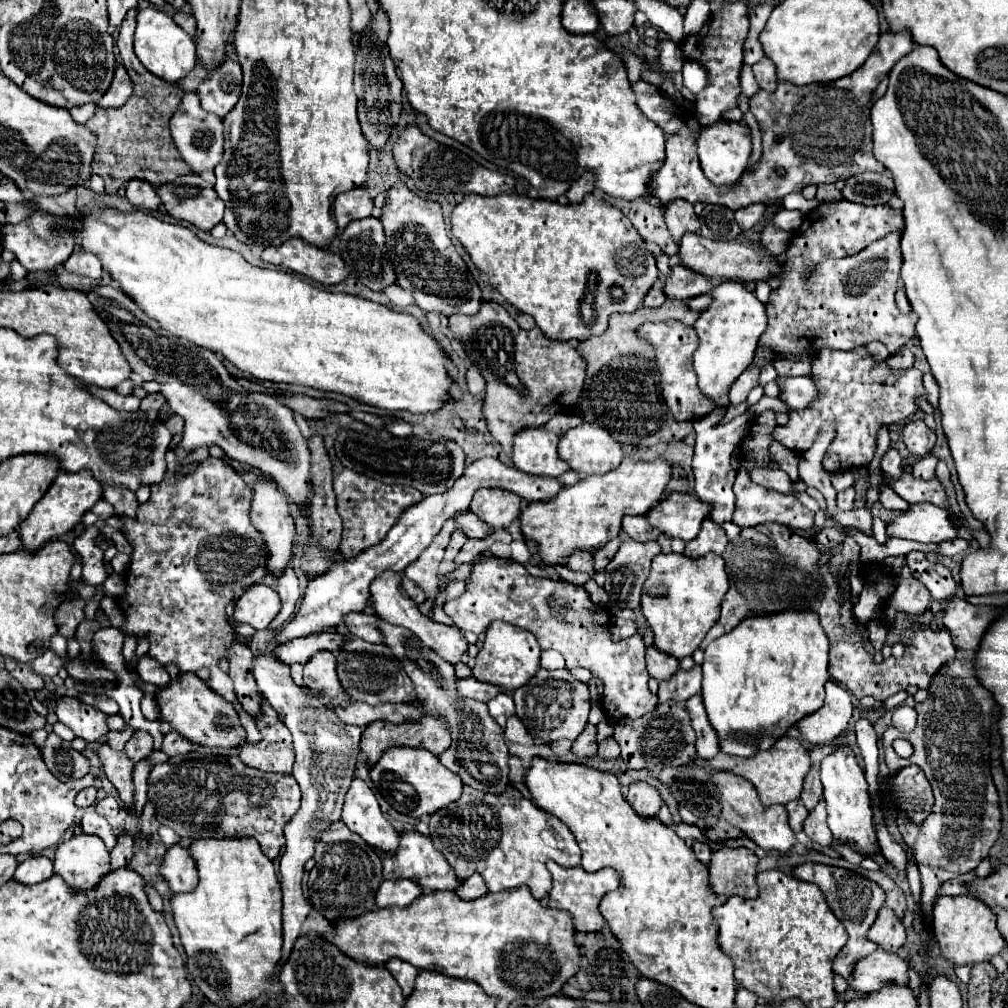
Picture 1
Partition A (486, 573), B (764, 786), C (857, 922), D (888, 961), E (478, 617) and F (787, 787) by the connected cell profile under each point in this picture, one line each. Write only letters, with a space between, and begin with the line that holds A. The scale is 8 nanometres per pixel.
A E
B F
C
D

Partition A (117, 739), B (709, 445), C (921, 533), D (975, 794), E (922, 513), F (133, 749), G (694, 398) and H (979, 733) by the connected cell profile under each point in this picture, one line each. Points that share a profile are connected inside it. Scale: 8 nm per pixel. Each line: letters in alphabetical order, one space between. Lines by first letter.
A
B
C E
D H
F
G

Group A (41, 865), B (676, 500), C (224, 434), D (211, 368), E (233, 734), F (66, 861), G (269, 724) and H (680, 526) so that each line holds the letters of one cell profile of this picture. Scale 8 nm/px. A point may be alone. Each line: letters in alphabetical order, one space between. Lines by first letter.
A
B H
C D
E
F
G

